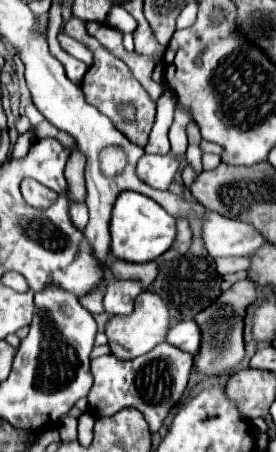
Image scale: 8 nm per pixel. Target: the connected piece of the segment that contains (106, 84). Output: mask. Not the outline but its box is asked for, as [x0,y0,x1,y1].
[65,18,155,146]

